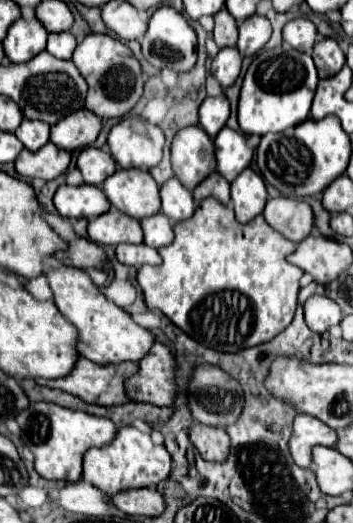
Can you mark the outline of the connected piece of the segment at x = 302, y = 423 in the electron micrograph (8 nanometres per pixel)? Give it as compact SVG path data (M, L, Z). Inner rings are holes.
M297 415L293 423L293 435L289 441L289 449L293 455L293 461L299 467L309 467L311 465L311 449L315 445L325 445L333 447L337 441L337 433L321 423L315 417L309 415Z

